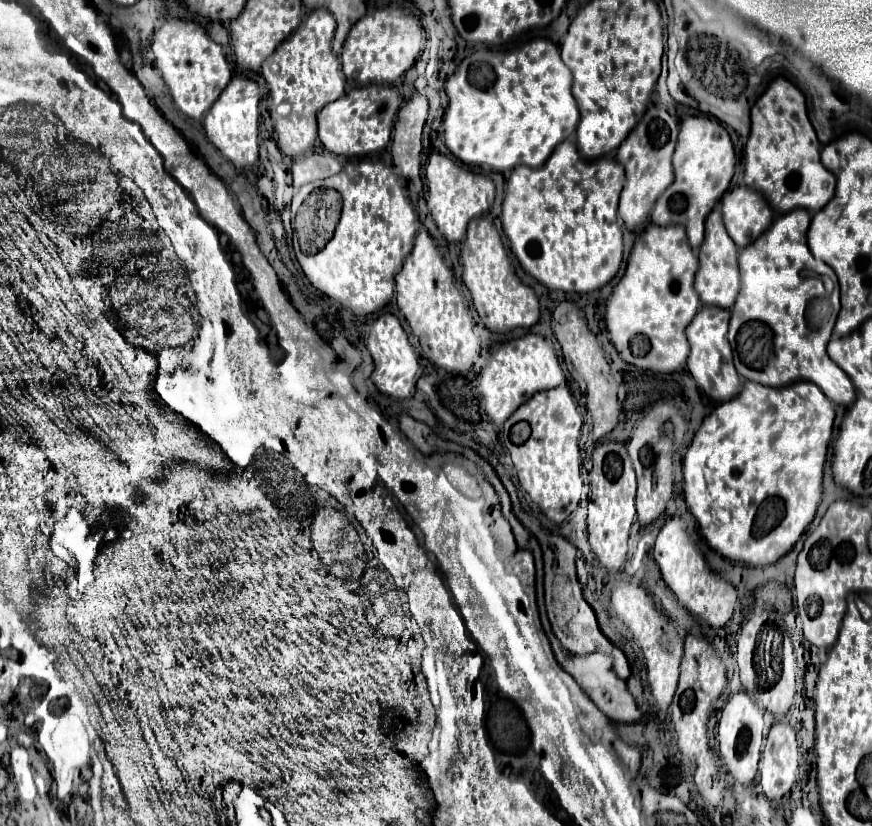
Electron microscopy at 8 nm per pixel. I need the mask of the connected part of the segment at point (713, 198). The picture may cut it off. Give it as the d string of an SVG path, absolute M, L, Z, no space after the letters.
M686 117L680 125L672 167L674 181L656 201L650 219L656 225L682 225L686 229L692 251L698 253L704 239L706 215L726 193L734 175L734 147L728 131L708 117Z

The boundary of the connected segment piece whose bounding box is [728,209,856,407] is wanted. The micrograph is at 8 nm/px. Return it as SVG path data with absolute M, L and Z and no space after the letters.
M806 209L788 211L780 215L756 243L740 249L740 293L732 307L728 341L734 353L734 367L744 379L768 387L810 381L816 383L832 403L848 407L856 397L852 381L826 353L834 321L812 327L806 317L810 301L826 293L822 281L814 275L832 273L832 269L818 261L808 249L806 231L810 219L812 215Z

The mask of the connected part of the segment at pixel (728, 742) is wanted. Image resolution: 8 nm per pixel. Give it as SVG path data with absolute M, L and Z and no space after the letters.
M740 691L728 699L728 703L724 705L724 709L720 713L720 721L718 721L718 735L716 735L718 755L720 755L722 763L726 765L728 773L742 785L750 785L756 777L764 729L766 729L764 713L744 691Z

